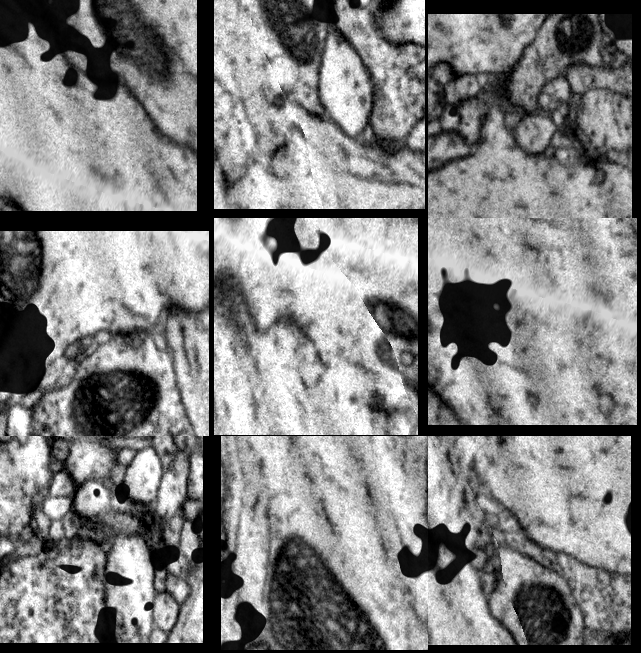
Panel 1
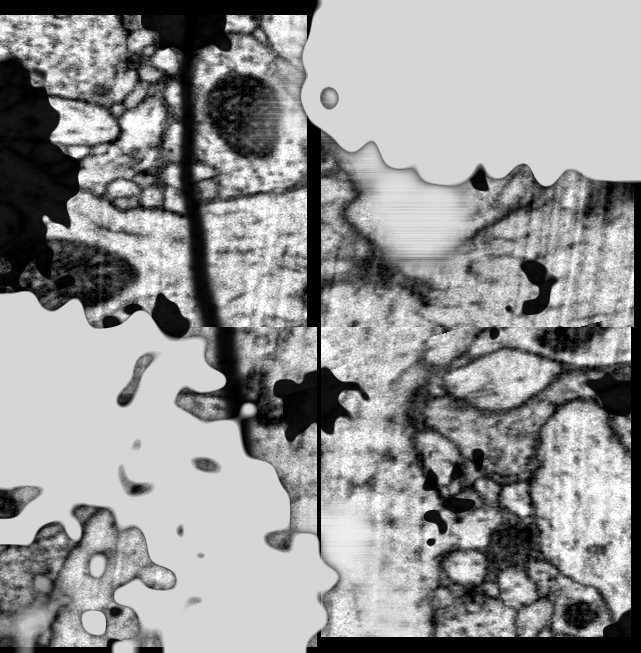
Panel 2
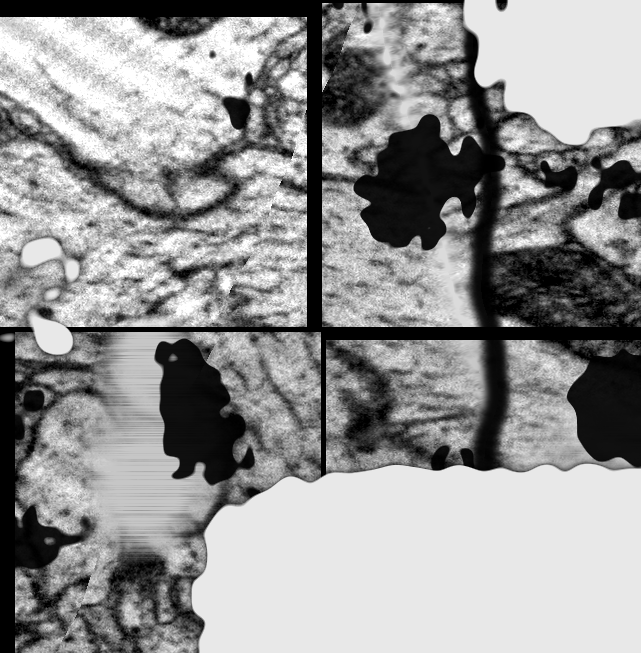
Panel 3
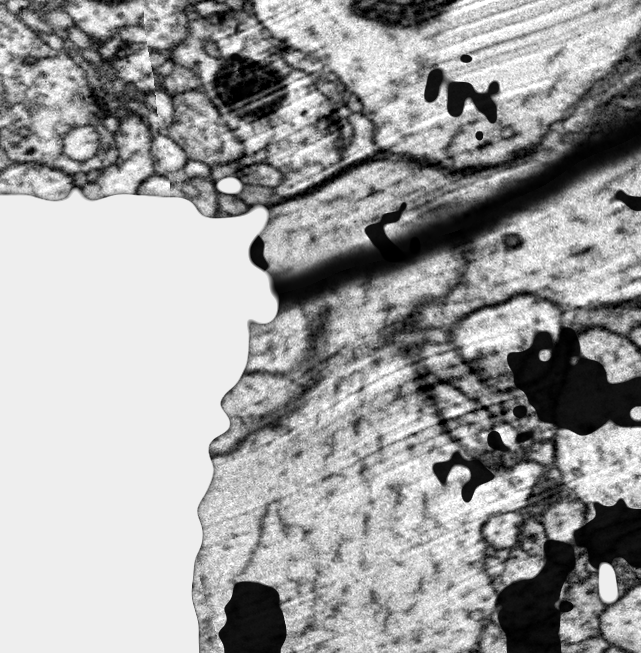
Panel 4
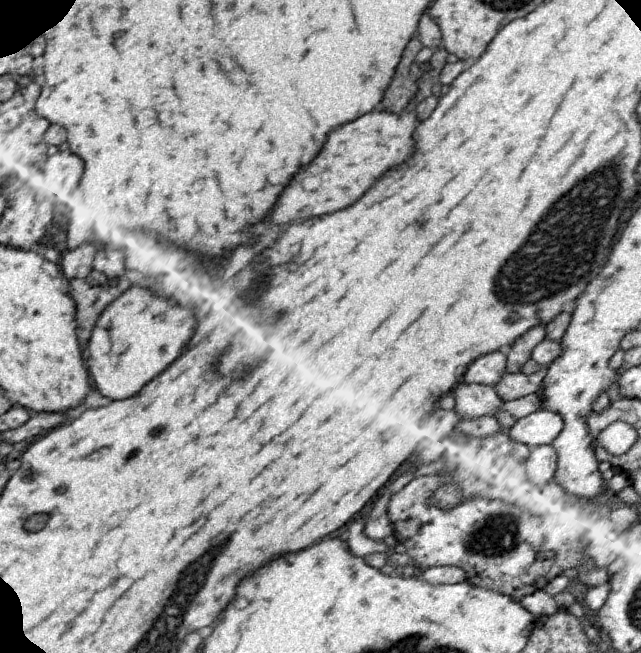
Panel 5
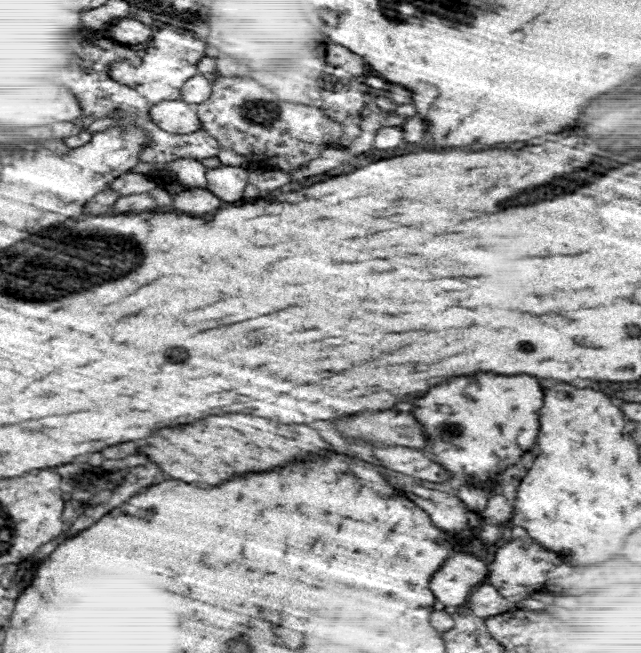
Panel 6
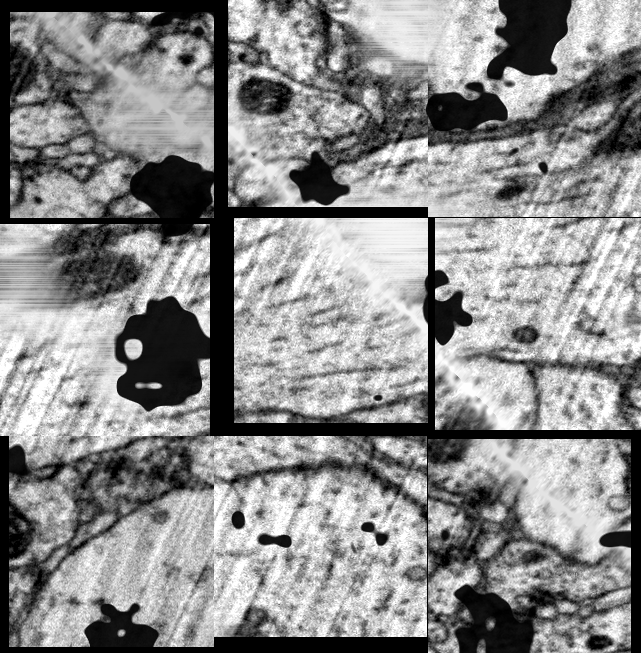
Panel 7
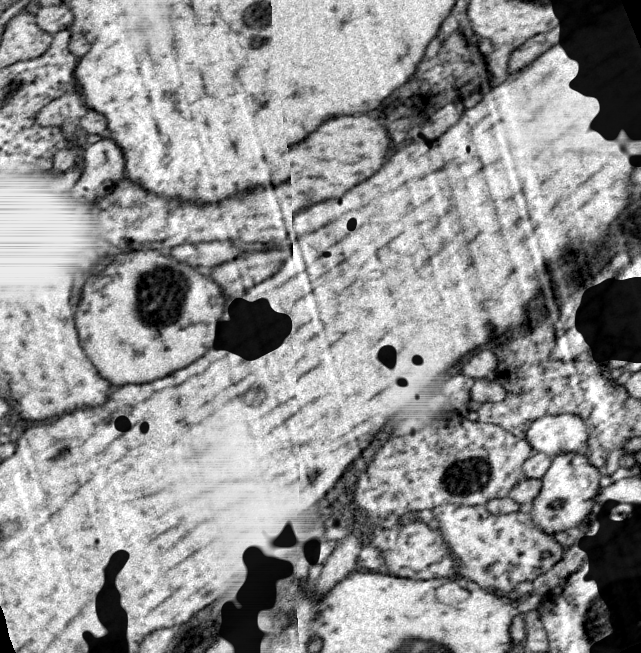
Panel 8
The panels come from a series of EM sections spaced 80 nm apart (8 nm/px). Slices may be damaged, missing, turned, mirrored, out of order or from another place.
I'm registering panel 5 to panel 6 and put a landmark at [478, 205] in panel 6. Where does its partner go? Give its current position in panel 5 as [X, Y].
[256, 517]

